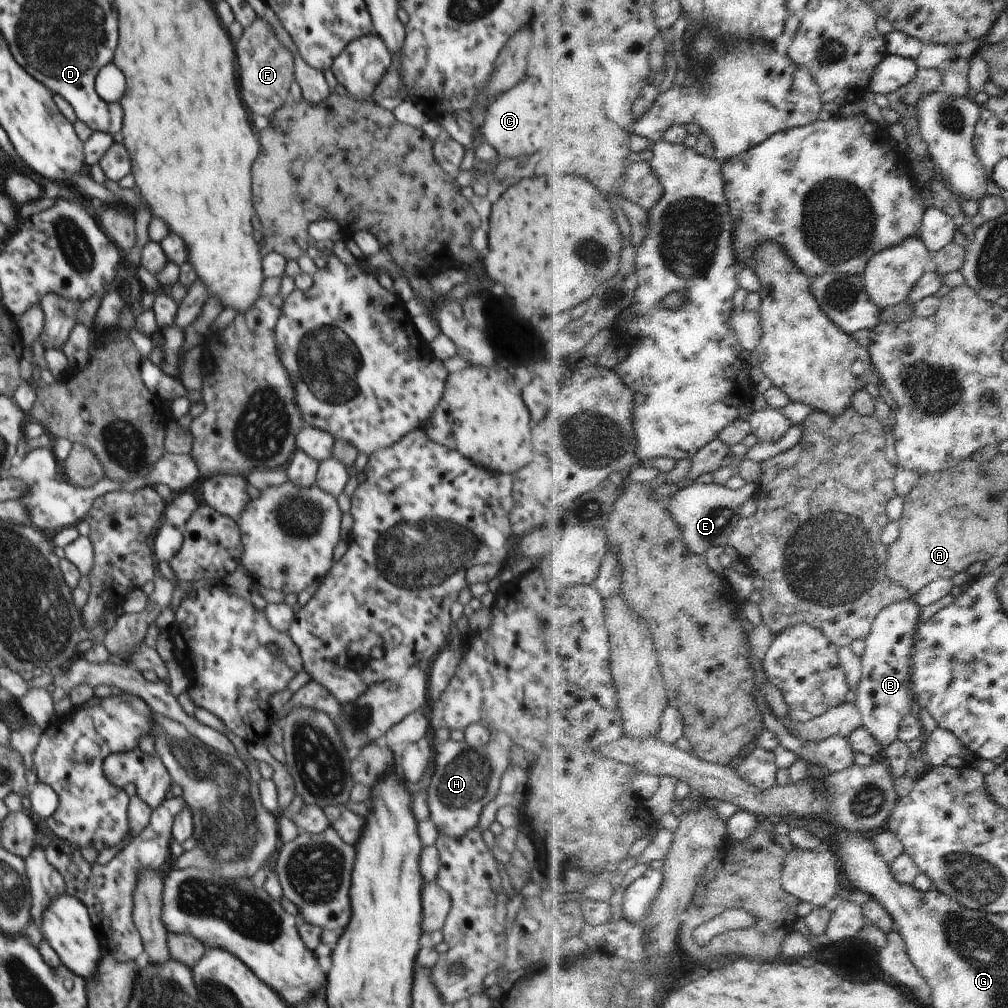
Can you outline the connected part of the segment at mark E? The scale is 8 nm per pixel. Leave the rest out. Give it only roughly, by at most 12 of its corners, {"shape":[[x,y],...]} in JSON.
{"shape":[[696,482],[668,502],[692,552],[729,544],[760,484]]}

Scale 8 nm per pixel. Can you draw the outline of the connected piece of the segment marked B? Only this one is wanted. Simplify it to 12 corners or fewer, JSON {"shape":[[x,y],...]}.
{"shape":[[887,606],[864,640],[854,703],[885,748],[916,703],[924,608]]}

